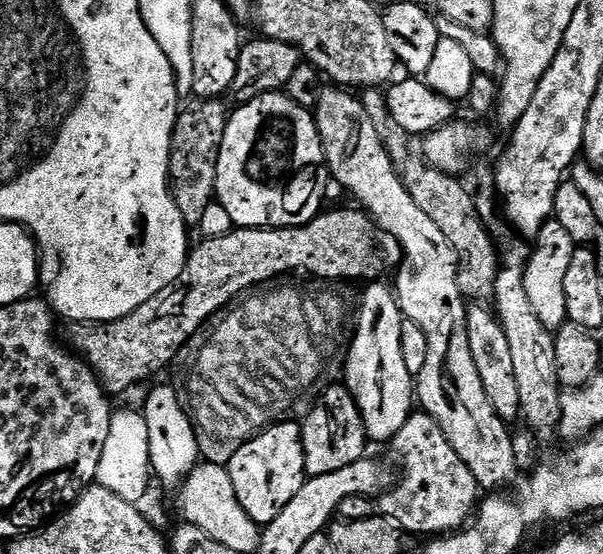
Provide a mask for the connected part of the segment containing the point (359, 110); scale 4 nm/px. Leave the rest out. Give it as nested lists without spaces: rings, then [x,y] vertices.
[[[339,86],[324,87],[321,102],[313,109],[317,130],[321,134],[323,147],[323,163],[329,173],[330,179],[335,180],[343,188],[348,188],[361,205],[376,227],[384,234],[389,234],[397,240],[402,252],[403,260],[397,270],[393,290],[404,319],[414,322],[425,331],[426,341],[429,345],[429,354],[426,355],[424,369],[415,378],[416,399],[422,411],[430,414],[441,426],[449,444],[460,455],[473,476],[477,479],[479,487],[485,492],[497,492],[505,486],[512,486],[518,481],[519,462],[517,450],[508,432],[508,425],[496,414],[487,398],[481,376],[477,372],[477,364],[473,355],[468,334],[467,311],[468,303],[463,291],[457,286],[456,270],[458,258],[454,247],[449,244],[447,237],[438,229],[438,225],[416,206],[411,198],[407,186],[397,171],[394,162],[387,153],[383,139],[379,137],[369,113],[362,104],[358,95],[344,90]]]

